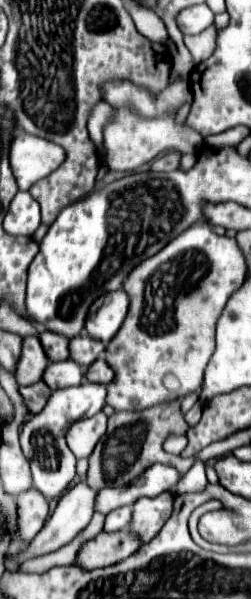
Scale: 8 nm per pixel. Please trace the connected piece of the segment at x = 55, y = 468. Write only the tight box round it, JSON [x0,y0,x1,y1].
[20,382,106,500]

